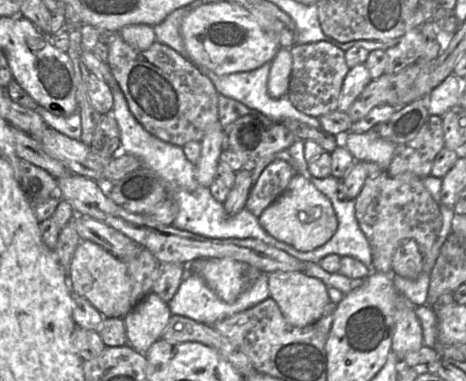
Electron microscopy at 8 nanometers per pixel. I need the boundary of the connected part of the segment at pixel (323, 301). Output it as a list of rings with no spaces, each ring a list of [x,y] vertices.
[[[302,271],[269,273],[268,289],[285,320],[296,327],[317,321],[331,302],[325,283]]]

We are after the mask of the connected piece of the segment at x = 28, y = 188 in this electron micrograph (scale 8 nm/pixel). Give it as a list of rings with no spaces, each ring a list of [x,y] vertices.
[[[20,159],[19,181],[39,222],[50,218],[63,199],[57,179],[43,168]]]

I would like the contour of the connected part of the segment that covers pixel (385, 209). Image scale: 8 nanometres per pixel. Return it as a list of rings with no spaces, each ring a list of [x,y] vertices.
[[[382,171],[377,176],[368,176],[361,192],[355,198],[355,216],[370,244],[372,267],[374,271],[383,274],[392,274],[392,258],[403,240],[415,240],[421,255],[424,256],[432,249],[442,227],[442,216],[438,204],[423,185],[422,179],[411,172],[391,176],[387,171]]]

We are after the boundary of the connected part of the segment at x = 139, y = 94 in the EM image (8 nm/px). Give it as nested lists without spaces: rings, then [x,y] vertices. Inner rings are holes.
[[[100,31],[100,42],[107,44],[107,65],[127,101],[129,110],[143,128],[164,142],[184,147],[187,142],[200,142],[218,117],[218,95],[214,84],[188,58],[171,47],[155,41],[147,50],[138,50],[127,44],[119,31]]]

